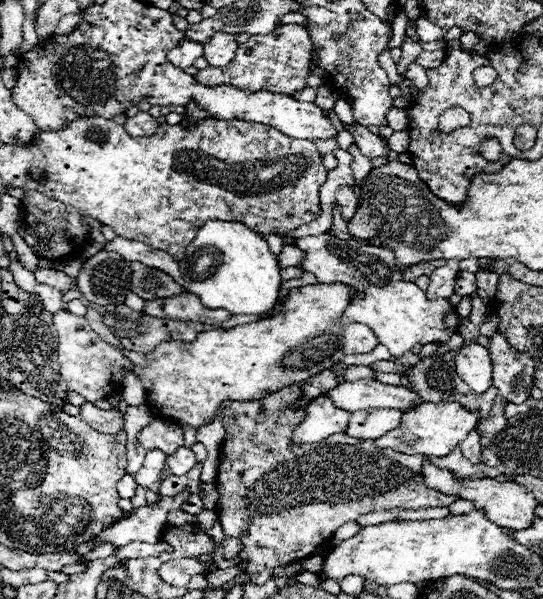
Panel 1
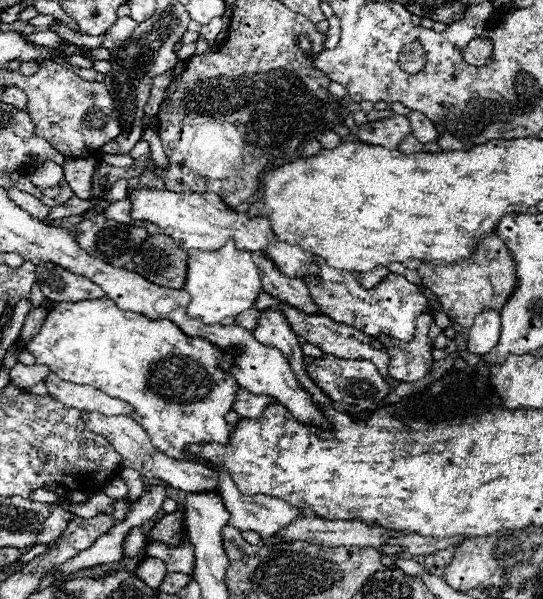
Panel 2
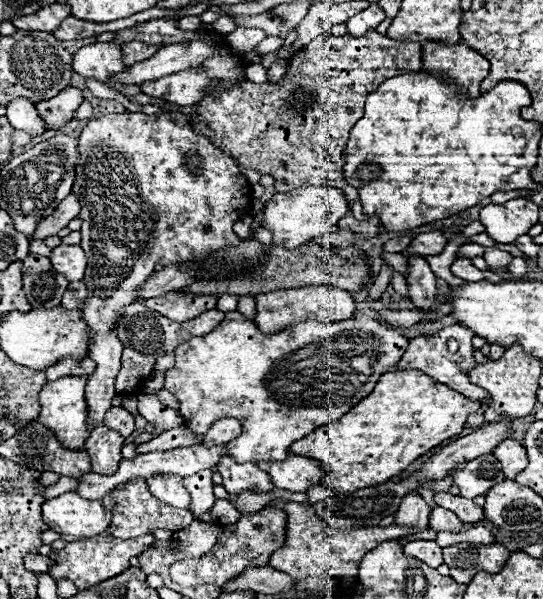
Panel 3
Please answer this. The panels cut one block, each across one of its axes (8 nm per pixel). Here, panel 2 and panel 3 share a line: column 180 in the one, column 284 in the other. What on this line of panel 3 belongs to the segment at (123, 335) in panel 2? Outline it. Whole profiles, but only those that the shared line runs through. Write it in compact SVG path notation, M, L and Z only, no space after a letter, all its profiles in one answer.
M228 312L212 332L206 336L196 336L176 348L176 364L166 372L164 388L178 398L184 424L194 434L204 434L216 420L240 418L242 434L226 444L226 454L238 464L256 464L260 460L278 462L288 456L288 446L292 442L342 418L350 408L354 408L354 404L366 398L374 390L380 376L402 358L406 346L408 338L404 338L400 330L388 328L366 316L344 322L308 320L292 326L290 330L266 336L242 314Z

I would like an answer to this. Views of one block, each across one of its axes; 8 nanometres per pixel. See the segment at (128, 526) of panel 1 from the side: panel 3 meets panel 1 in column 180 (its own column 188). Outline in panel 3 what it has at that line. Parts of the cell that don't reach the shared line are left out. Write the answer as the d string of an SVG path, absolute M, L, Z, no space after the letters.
M162 474L162 478L148 478L148 488L150 492L176 508L188 508L190 506L190 494L182 486L182 478L174 478L174 474Z

